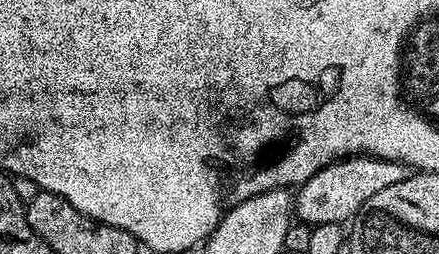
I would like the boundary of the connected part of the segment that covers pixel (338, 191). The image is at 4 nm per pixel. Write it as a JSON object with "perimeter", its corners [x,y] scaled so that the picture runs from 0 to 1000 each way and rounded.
{"perimeter":[[[820,606],[759,630],[749,654],[722,669],[692,724],[679,728],[667,772],[670,846],[704,886],[768,878],[779,886],[813,846],[822,811],[866,748],[879,748],[941,689],[938,665],[907,630],[870,630],[863,614]]]}

